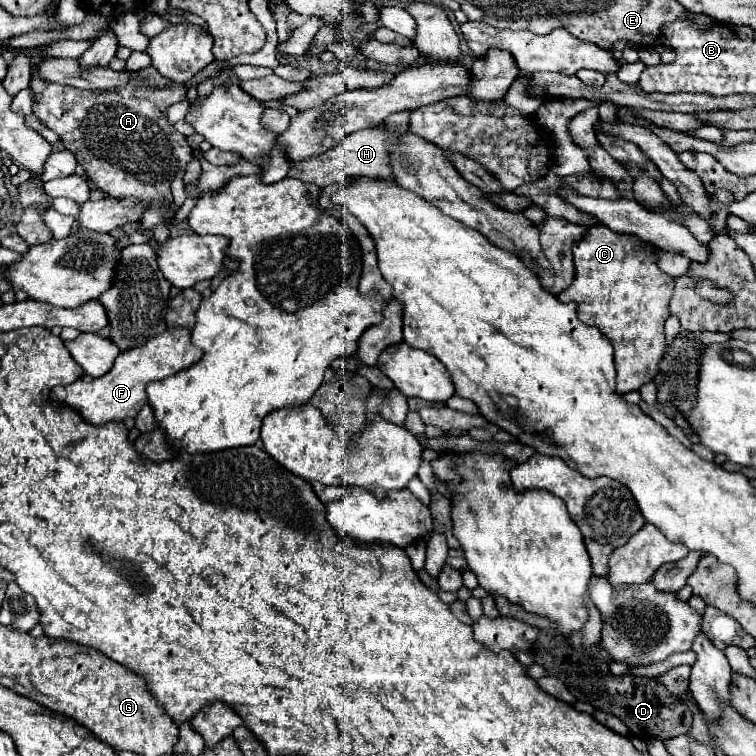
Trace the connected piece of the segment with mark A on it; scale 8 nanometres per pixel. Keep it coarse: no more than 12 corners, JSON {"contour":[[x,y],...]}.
{"contour":[[32,77],[34,115],[108,197],[170,225],[192,147],[184,84],[82,91]]}

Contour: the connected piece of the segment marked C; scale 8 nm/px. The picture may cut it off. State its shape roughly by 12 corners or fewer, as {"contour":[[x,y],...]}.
{"contour":[[604,225],[558,301],[614,347],[616,393],[658,373],[674,277]]}

